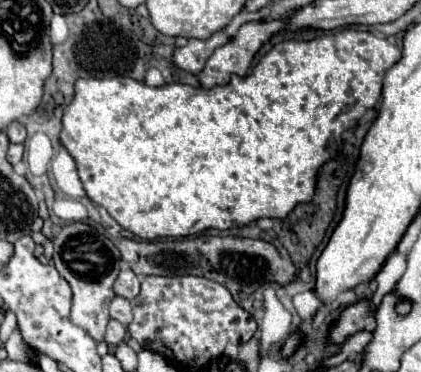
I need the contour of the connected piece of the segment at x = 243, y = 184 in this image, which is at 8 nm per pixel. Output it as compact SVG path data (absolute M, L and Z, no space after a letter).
M339 30L323 36L315 36L311 40L283 40L275 44L253 68L251 76L239 78L231 76L229 84L215 86L215 88L193 88L187 84L165 84L159 88L151 88L145 82L137 82L127 76L113 76L113 78L79 78L75 82L75 96L71 104L63 110L63 128L59 132L61 144L77 162L79 180L87 196L103 206L111 218L131 234L143 240L157 240L157 238L183 238L191 234L199 234L209 228L229 230L237 226L251 224L257 218L285 218L295 204L307 202L315 192L315 174L323 162L335 158L341 146L341 134L351 128L369 108L377 104L381 98L381 86L385 72L401 58L401 50L391 44L387 38L375 36L371 32L361 30Z

